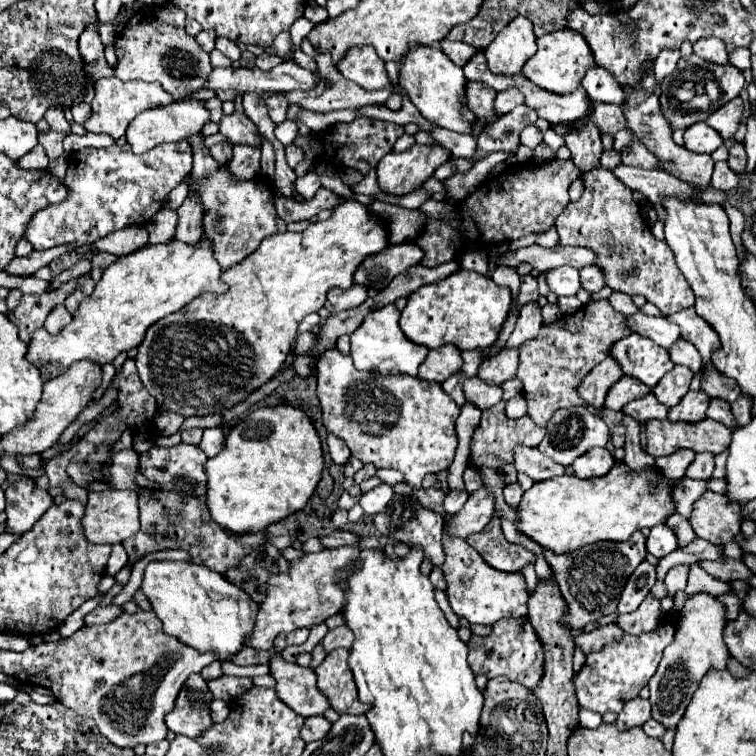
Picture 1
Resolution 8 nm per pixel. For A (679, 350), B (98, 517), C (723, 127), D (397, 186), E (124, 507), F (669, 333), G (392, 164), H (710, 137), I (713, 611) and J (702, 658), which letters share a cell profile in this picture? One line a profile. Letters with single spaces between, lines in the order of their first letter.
A
B E
C
D G
F
H
I J

